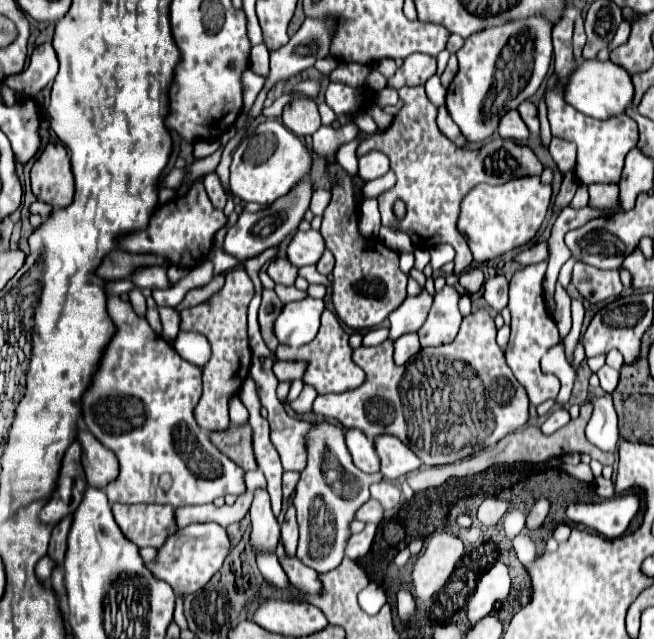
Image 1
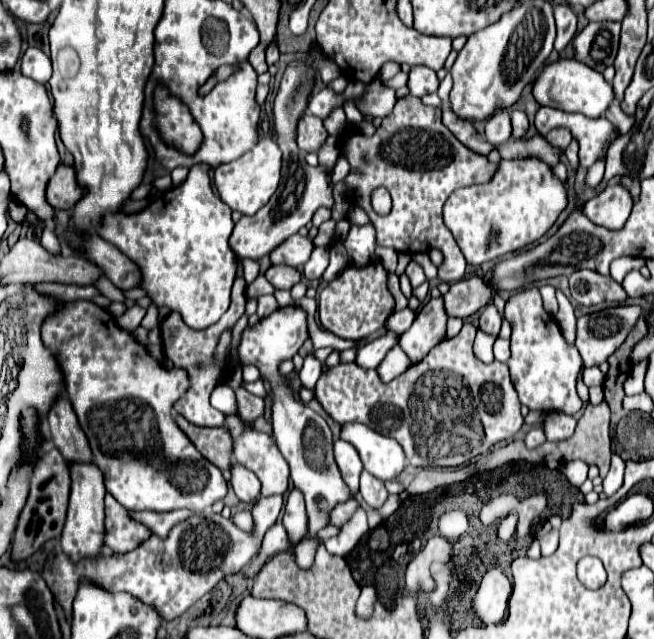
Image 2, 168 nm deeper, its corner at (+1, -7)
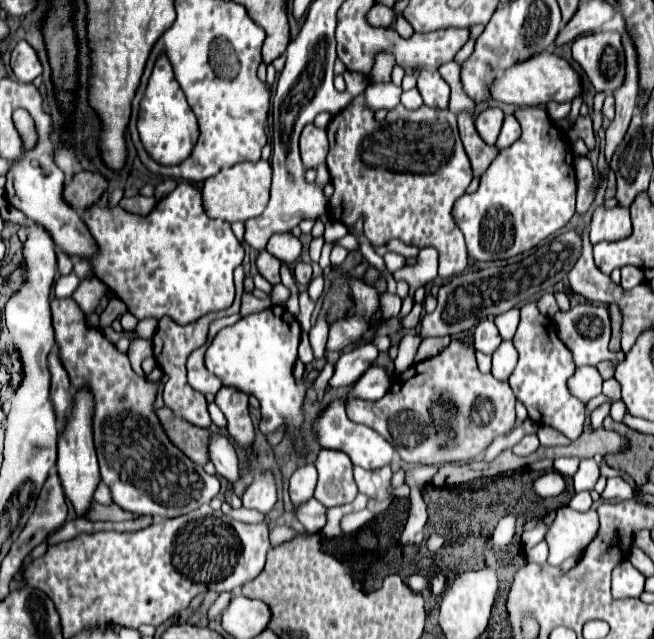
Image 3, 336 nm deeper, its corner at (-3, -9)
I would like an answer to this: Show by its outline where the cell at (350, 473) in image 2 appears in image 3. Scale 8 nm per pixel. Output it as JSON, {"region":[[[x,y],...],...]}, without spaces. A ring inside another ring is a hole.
{"region":[[[321,450],[315,460],[319,474],[313,498],[323,506],[341,506],[357,496],[357,486],[353,482],[353,464],[347,454],[339,450]]]}

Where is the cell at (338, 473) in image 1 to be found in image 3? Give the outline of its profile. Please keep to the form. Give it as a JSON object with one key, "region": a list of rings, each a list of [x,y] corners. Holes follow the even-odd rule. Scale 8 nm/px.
{"region":[[[271,306],[263,312],[243,316],[237,324],[219,330],[205,350],[205,368],[213,372],[223,386],[255,396],[261,402],[259,430],[263,434],[275,432],[287,420],[289,428],[299,430],[303,424],[305,386],[293,378],[293,364],[299,346],[299,322],[283,306]]]}

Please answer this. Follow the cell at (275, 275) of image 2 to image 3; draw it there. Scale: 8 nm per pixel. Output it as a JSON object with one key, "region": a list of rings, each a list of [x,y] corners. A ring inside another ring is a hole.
{"region":[[[263,250],[263,252],[257,254],[255,264],[257,264],[259,274],[261,274],[267,282],[271,282],[271,284],[279,284],[279,282],[281,282],[281,278],[279,278],[279,266],[281,266],[281,262],[275,260],[275,256],[271,256],[267,250]]]}

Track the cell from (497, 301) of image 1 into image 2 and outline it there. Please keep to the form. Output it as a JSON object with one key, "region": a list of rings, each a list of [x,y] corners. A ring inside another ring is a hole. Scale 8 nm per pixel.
{"region":[[[489,302],[489,304],[481,310],[481,314],[479,314],[479,328],[481,328],[483,332],[493,334],[493,336],[499,334],[501,322],[503,322],[503,316],[501,316],[501,312],[497,310],[497,306],[495,306],[493,302]]]}

